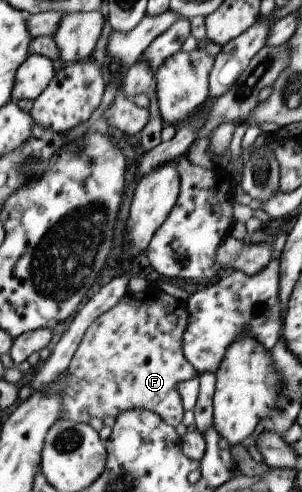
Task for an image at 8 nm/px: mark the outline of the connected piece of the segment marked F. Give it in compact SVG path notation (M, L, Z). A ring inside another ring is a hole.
M148 284L136 293L125 292L111 309L98 315L84 331L64 373L60 417L87 423L90 417L115 417L119 412L137 408L156 413L167 425L179 425L184 409L178 386L192 377L198 377L198 371L182 354L181 338L187 322L185 301L165 294L157 284Z

